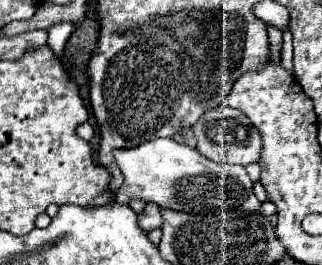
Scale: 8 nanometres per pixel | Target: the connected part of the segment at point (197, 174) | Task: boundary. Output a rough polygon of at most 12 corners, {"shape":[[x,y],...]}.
{"shape":[[174,139],[114,151],[120,203],[262,207],[242,165]]}

